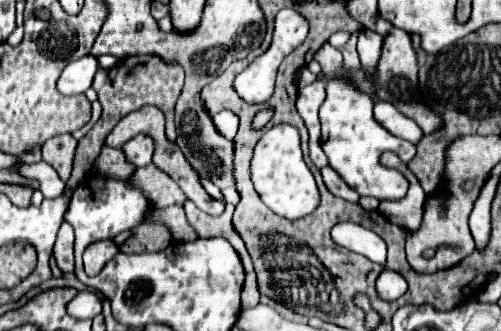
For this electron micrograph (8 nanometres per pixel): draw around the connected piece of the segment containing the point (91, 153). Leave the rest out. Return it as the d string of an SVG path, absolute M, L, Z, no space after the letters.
M152 54L152 56L128 56L126 60L120 60L112 68L98 68L96 78L92 82L92 88L98 94L98 102L102 104L102 116L94 124L94 128L78 142L72 176L68 180L68 190L76 190L78 184L88 176L92 162L100 154L100 148L104 146L106 136L112 132L112 128L120 122L122 116L128 112L138 110L144 104L156 104L164 116L166 116L166 138L170 142L176 142L176 128L172 118L172 106L176 104L176 98L180 96L180 86L184 84L184 70L178 62L168 62L166 58Z

